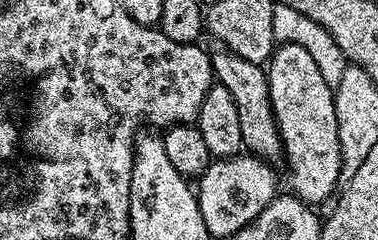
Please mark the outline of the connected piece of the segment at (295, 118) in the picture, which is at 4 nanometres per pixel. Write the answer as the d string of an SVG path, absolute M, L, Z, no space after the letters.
M278 44L267 62L267 78L271 107L277 120L277 130L281 132L281 148L284 160L289 160L293 172L292 192L306 203L320 203L338 188L340 179L339 127L336 125L336 103L334 86L323 79L323 74L315 65L315 60L303 47L297 44Z

